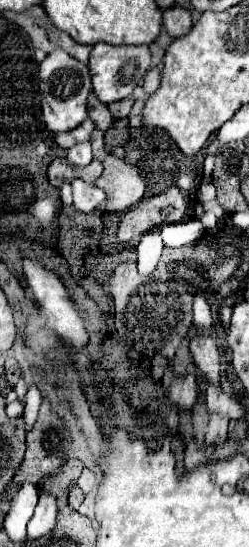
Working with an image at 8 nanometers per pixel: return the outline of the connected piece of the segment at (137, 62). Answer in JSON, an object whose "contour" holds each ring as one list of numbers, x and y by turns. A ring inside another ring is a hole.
{"contour":[[97,43,89,57,93,93,105,105,113,103,113,101,121,101,133,93,133,89,139,85,139,81,143,81,145,73,149,71,149,65,151,65,151,53,149,53,149,47,145,47,145,45,113,47,107,43]]}

